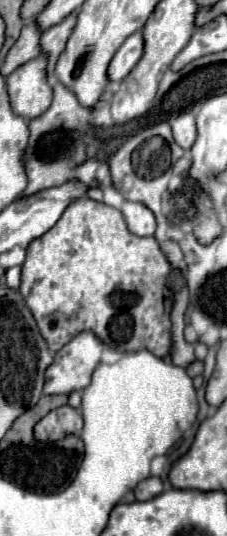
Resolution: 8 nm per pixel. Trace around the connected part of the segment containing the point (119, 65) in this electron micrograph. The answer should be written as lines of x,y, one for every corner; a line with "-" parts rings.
135,32
121,44
117,54
113,56
109,64
109,80
111,82
123,80
137,66
141,56
143,56
143,32

